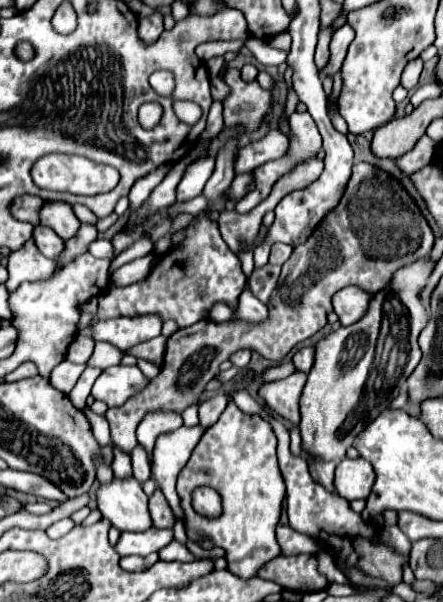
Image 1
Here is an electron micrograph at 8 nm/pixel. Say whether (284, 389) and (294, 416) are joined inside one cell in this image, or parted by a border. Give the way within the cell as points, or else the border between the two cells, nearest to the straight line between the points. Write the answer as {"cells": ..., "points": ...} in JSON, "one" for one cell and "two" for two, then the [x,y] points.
{"cells":"one","points":[[289,401]]}

